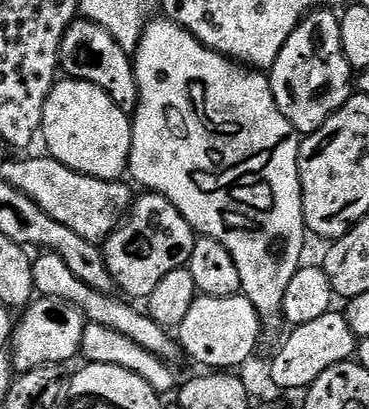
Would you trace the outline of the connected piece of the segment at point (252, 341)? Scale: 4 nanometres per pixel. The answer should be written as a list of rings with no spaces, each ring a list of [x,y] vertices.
[[[238,294],[227,298],[211,298],[210,296],[198,295],[195,302],[191,302],[191,310],[187,318],[175,330],[176,339],[179,341],[179,348],[185,352],[197,364],[202,364],[205,370],[237,370],[240,364],[245,364],[253,356],[257,343],[261,340],[261,327],[263,321],[261,315],[255,310],[255,306],[244,296]]]

